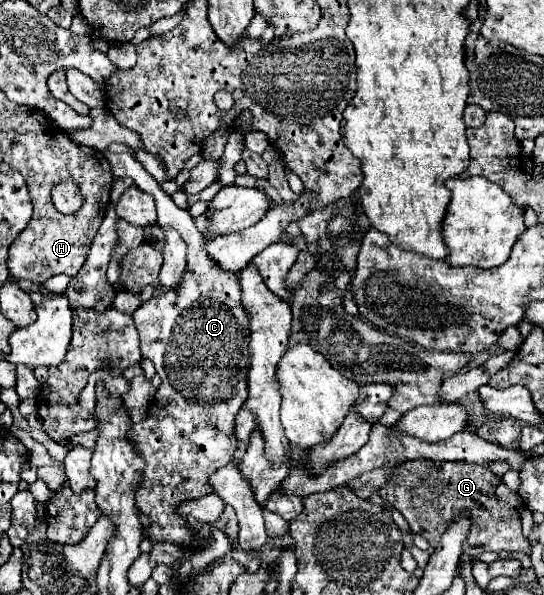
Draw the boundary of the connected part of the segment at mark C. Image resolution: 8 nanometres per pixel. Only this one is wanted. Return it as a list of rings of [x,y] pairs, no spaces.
[[[105,151],[105,157],[111,163],[115,177],[131,177],[135,185],[155,197],[159,215],[157,223],[161,227],[175,229],[187,243],[187,277],[183,277],[183,285],[151,297],[133,313],[135,327],[141,339],[141,355],[143,359],[153,361],[155,371],[161,377],[161,387],[155,393],[155,403],[148,407],[147,419],[135,423],[135,429],[131,429],[131,437],[139,441],[139,449],[143,449],[143,457],[147,457],[147,477],[143,477],[143,489],[139,489],[139,507],[149,507],[147,517],[151,519],[151,525],[145,529],[147,539],[153,545],[159,541],[167,541],[189,547],[197,533],[191,529],[185,517],[177,513],[177,507],[181,505],[181,501],[201,499],[213,493],[209,477],[217,469],[227,465],[237,449],[237,437],[233,437],[235,415],[247,399],[247,361],[251,335],[247,317],[249,313],[241,305],[239,275],[233,271],[225,271],[209,257],[209,253],[205,251],[205,237],[195,227],[189,211],[179,209],[163,191],[163,187],[147,173],[147,169],[129,153]]]

